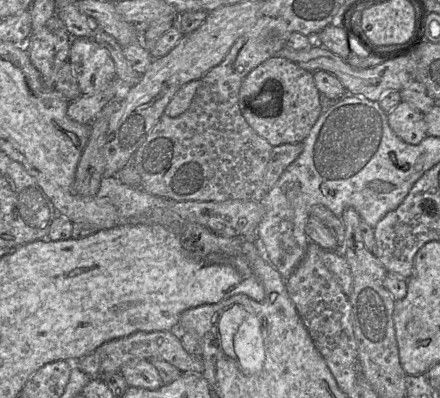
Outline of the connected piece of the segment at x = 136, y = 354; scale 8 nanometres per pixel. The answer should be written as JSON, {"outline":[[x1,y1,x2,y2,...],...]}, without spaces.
{"outline":[[138,331,122,338,107,341,90,354,80,358,76,366,91,379,102,379,105,374,120,373,121,368,129,361,150,360,151,358,167,361,182,373,202,374,204,371,203,359,188,354,183,348,179,335,172,331]]}

